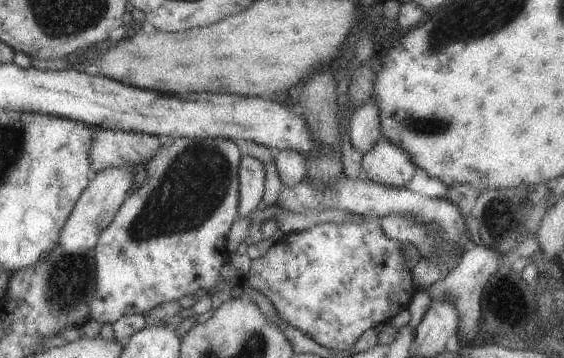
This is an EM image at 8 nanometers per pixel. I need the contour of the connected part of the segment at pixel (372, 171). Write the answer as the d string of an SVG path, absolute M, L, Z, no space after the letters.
M379 134L374 146L363 154L358 178L378 186L382 184L390 188L404 188L412 178L414 170L416 166L412 164L410 156Z

